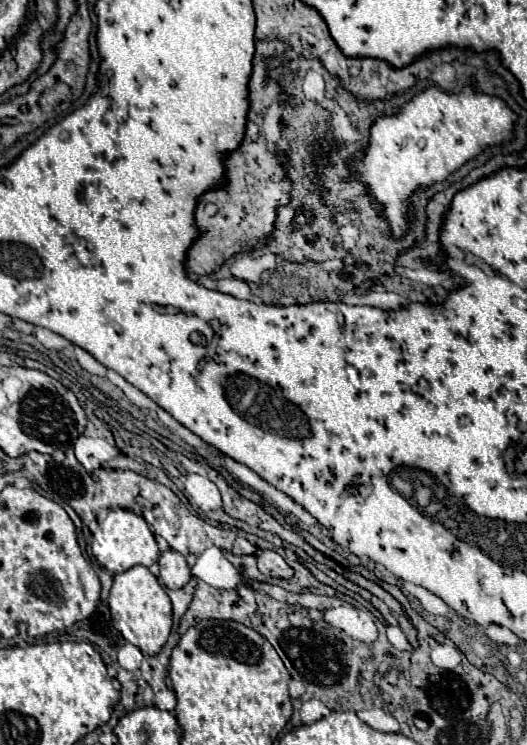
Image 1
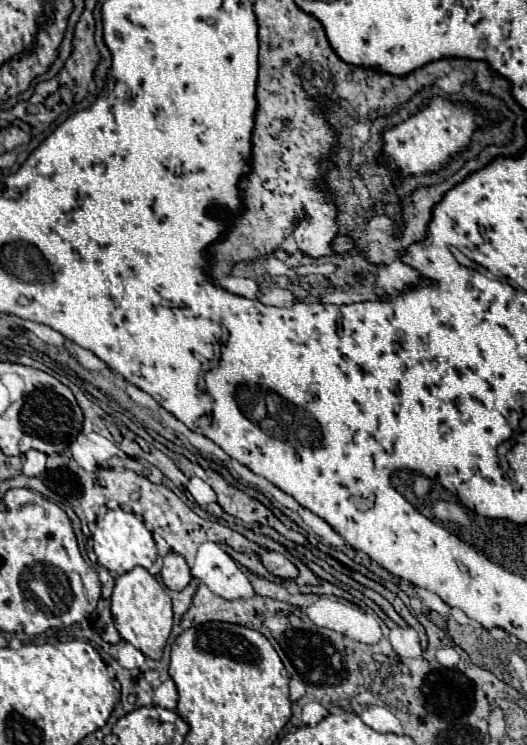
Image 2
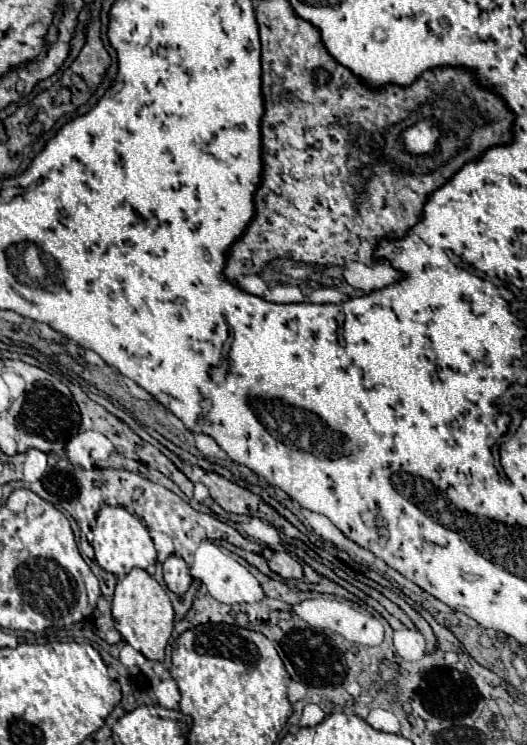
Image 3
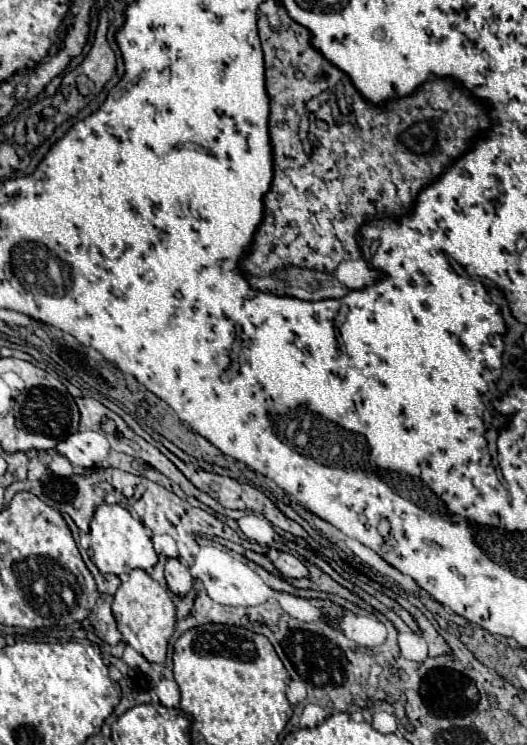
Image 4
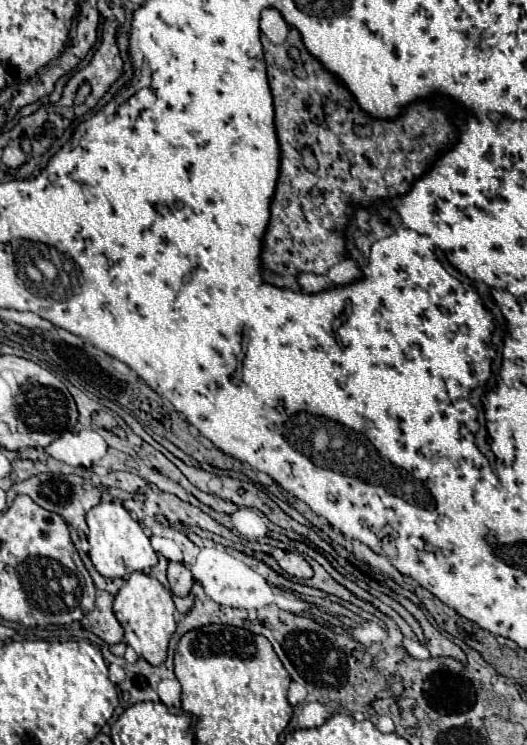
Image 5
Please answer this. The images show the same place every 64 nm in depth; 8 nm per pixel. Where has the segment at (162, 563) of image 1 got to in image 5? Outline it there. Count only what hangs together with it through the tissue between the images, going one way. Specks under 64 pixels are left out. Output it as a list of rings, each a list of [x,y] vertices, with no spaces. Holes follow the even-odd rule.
[[[170,562],[168,564],[168,584],[170,584],[172,594],[176,594],[176,596],[188,596],[190,588],[194,584],[194,578],[192,578],[190,570],[184,564]]]

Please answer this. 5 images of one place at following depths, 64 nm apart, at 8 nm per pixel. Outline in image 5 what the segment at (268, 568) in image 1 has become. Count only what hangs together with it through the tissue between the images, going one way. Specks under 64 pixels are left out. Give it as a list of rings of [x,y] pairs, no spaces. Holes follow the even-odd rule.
[[[286,552],[284,558],[278,560],[278,564],[282,566],[282,570],[294,578],[312,578],[312,568],[308,566],[308,562],[298,554],[298,552]]]

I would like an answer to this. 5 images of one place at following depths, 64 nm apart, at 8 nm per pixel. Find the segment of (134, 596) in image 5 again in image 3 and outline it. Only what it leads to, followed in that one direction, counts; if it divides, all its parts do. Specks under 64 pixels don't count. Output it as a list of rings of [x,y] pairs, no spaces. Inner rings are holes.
[[[134,568],[124,578],[118,580],[112,598],[112,616],[114,626],[122,634],[124,642],[128,642],[132,648],[142,652],[150,660],[156,662],[164,660],[164,648],[174,628],[174,608],[166,590],[146,570]]]

